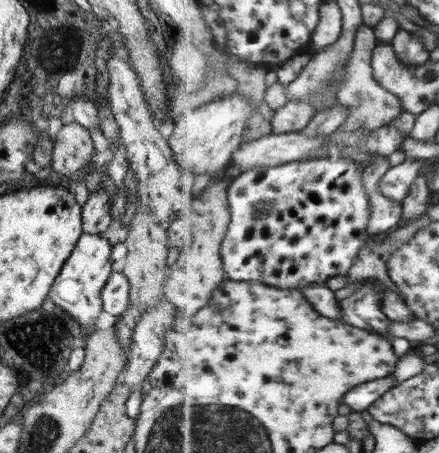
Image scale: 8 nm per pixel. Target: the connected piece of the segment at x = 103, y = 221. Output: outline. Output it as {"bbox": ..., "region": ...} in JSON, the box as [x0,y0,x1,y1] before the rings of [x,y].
{"bbox":[81,187,111,234],"region":[[[99,187],[81,205],[81,231],[87,234],[106,233],[106,228],[111,221],[110,197],[104,187]]]}

